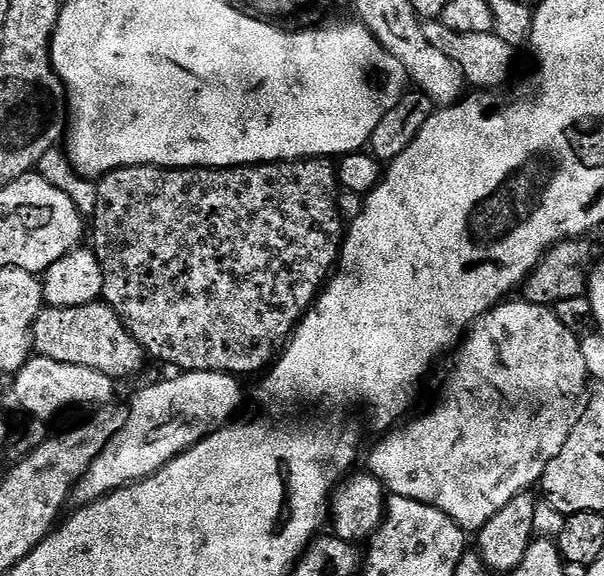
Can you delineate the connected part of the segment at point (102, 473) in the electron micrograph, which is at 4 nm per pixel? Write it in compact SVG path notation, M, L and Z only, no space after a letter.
M185 370L175 376L177 378L168 378L165 382L142 387L133 396L132 402L127 403L128 419L126 425L122 427L122 432L118 432L118 436L114 436L110 444L102 448L94 464L90 464L90 468L76 483L74 498L75 501L78 500L77 503L95 502L98 498L106 497L110 492L121 490L123 486L131 486L134 482L149 478L167 462L174 460L182 452L186 452L194 444L198 444L203 438L219 430L221 426L231 423L237 417L236 409L244 402L244 390L240 387L241 379L237 375Z

